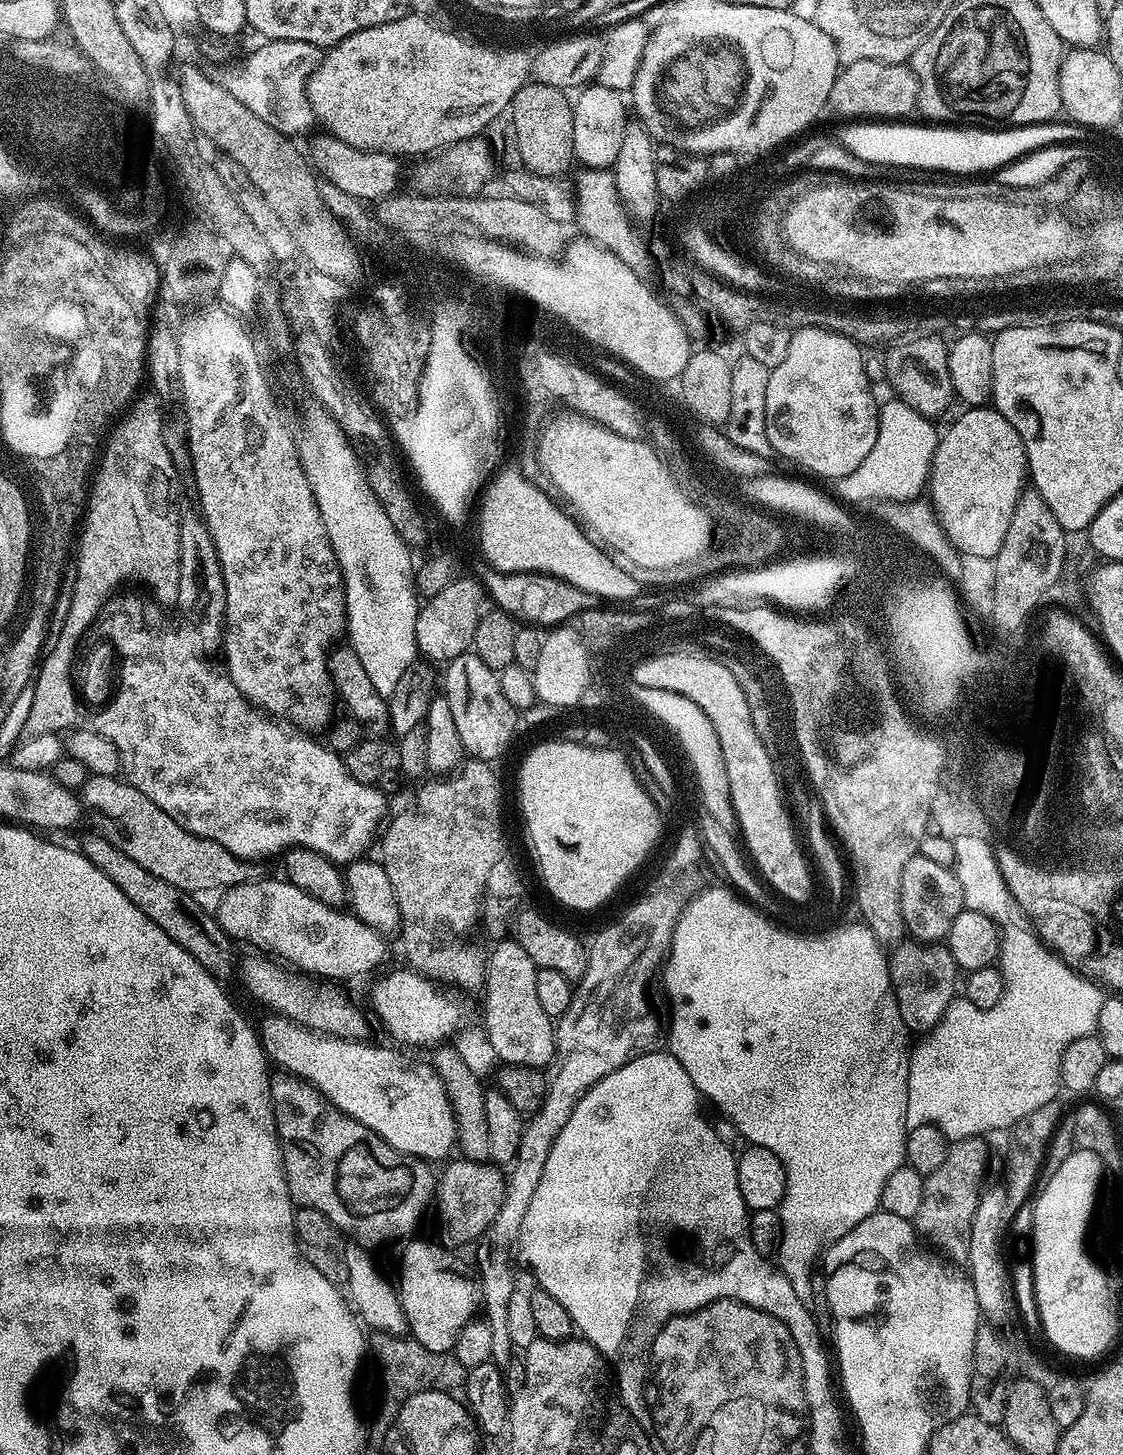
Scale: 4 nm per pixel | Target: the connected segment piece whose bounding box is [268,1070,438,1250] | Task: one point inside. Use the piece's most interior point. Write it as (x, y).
(322, 1147)

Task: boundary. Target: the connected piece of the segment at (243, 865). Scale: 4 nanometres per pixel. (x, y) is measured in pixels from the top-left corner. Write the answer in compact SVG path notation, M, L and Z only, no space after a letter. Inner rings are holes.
M89 775L87 782L78 790L78 799L83 815L92 823L89 825L95 831L105 836L114 846L118 846L122 854L127 854L131 860L138 862L142 870L150 870L154 878L162 878L162 882L170 882L170 886L178 886L178 890L201 894L200 892L212 892L215 888L225 890L253 879L253 865L249 861L238 859L234 854L230 854L230 850L226 850L226 846L210 838L202 838L186 830L181 824L174 822L174 818L170 818L166 810L154 806L154 802L150 802L150 798L142 794L142 790L138 790L123 778Z

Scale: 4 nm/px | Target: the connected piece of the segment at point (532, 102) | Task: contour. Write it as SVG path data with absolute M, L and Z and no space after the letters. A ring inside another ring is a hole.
M529 82L512 99L512 130L516 150L525 171L540 177L560 178L575 161L572 102L566 96L567 93L561 88Z

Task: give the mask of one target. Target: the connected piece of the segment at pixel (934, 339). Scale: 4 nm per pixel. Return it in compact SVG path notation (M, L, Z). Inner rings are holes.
M926 334L914 340L899 343L886 353L884 370L886 378L893 386L893 392L911 409L931 420L938 419L954 402L955 392L950 378L948 362L948 344L934 334Z

